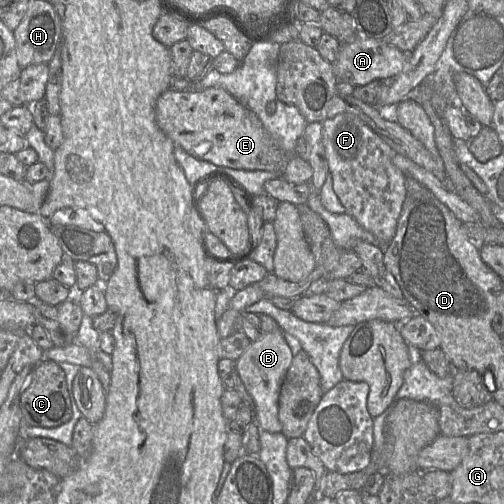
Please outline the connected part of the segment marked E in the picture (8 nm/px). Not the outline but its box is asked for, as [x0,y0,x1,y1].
[155,87,313,184]

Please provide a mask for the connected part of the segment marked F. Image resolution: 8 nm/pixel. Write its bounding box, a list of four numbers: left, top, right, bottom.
[322,113,407,247]

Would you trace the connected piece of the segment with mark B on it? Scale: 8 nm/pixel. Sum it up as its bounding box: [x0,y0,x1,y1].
[236,327,293,432]

